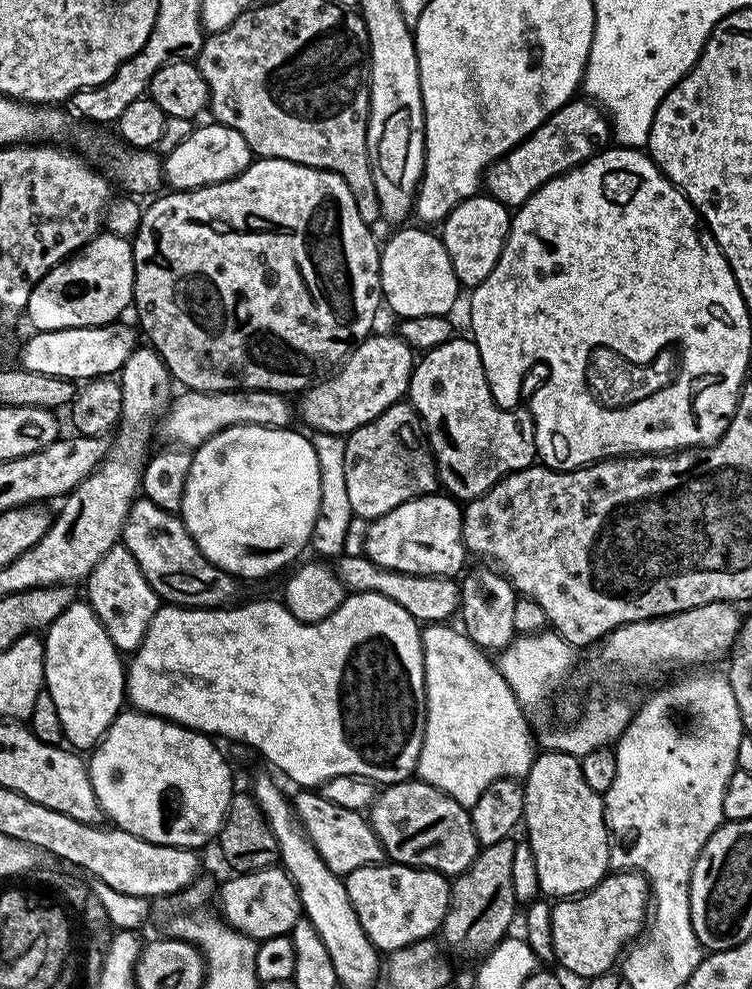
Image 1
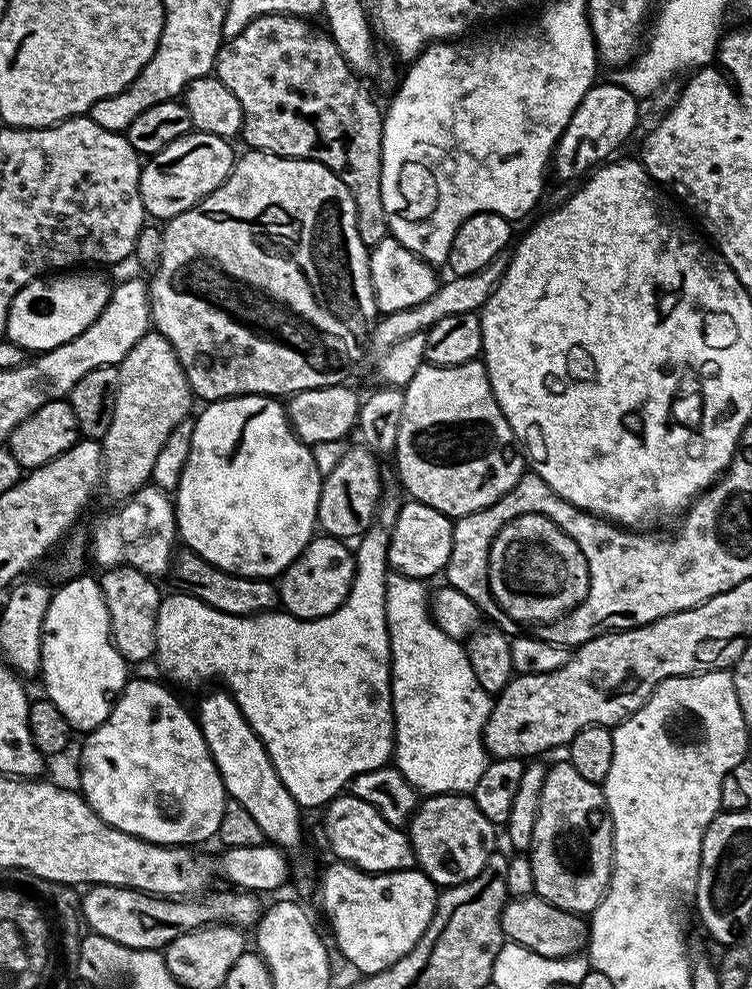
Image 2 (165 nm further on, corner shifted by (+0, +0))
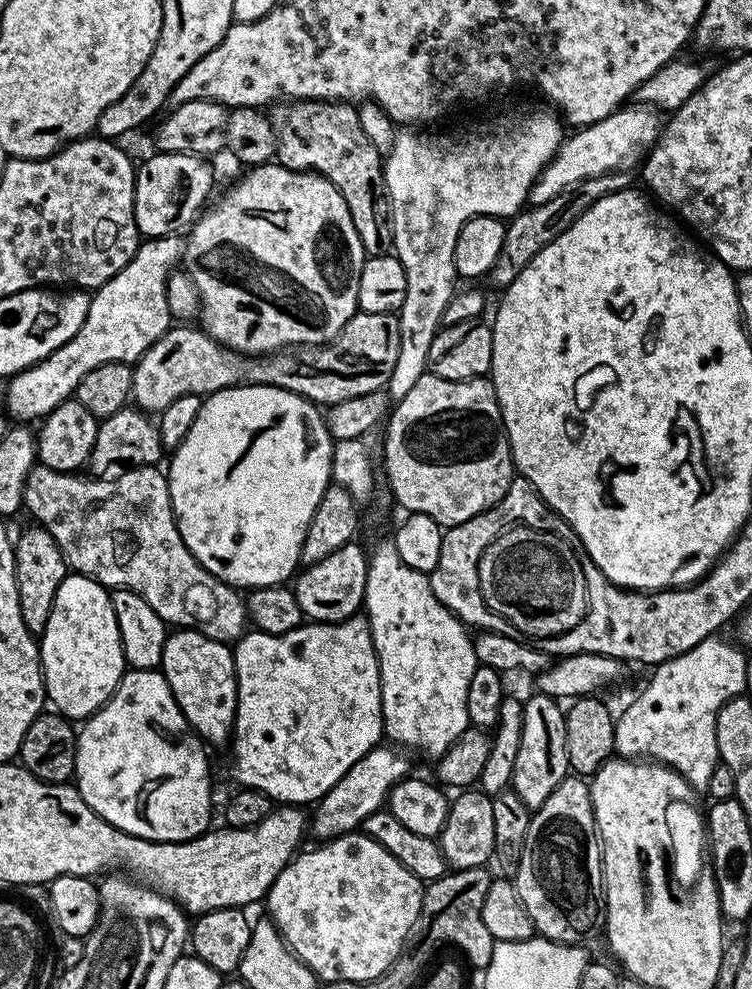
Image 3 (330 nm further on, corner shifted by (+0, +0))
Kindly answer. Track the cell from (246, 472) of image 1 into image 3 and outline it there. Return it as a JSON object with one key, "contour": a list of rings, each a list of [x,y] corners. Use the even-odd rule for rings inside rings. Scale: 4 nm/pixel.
{"contour":[[[242,384],[238,388],[223,388],[210,396],[203,397],[198,418],[194,418],[194,426],[190,426],[190,434],[186,434],[186,438],[171,453],[172,461],[169,462],[168,468],[166,467],[172,513],[176,519],[178,534],[182,534],[182,542],[186,542],[190,554],[194,554],[196,561],[210,575],[224,584],[232,585],[237,590],[269,588],[275,584],[291,581],[294,573],[301,567],[302,546],[306,538],[306,530],[314,518],[314,510],[318,510],[318,502],[322,502],[322,494],[328,489],[332,480],[333,443],[325,413],[304,396],[294,394],[285,388],[275,388],[265,384]]]}

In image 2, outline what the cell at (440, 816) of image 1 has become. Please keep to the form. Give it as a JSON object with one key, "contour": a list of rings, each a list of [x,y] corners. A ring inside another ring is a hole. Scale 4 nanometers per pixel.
{"contour":[[[432,794],[419,801],[406,831],[419,871],[426,873],[437,886],[451,886],[474,878],[486,866],[494,851],[492,839],[498,828],[478,810],[471,795]]]}

